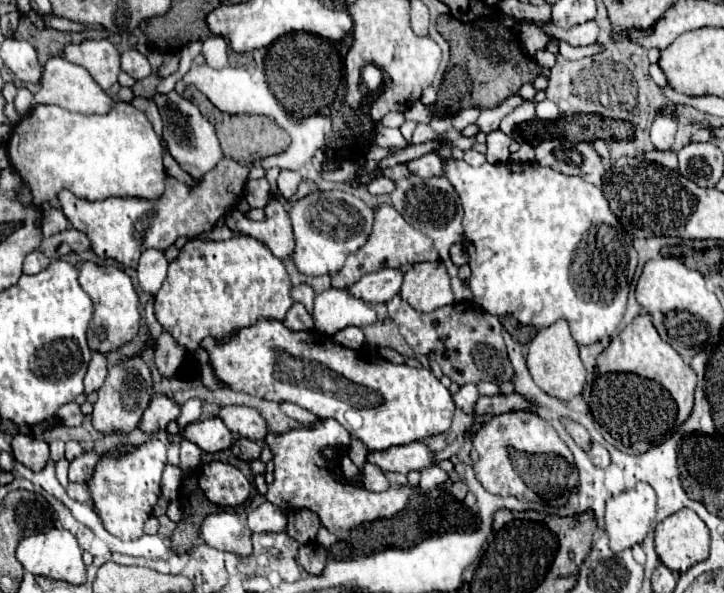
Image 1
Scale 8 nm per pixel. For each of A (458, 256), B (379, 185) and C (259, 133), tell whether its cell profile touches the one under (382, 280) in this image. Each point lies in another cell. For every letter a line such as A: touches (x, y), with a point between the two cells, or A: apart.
A: apart
B: apart
C: apart

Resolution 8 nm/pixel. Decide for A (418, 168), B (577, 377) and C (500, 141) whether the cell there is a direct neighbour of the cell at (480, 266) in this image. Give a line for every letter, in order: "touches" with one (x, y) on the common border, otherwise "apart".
A: touches (444, 166)
B: touches (568, 328)
C: touches (496, 163)

